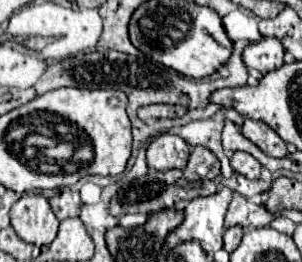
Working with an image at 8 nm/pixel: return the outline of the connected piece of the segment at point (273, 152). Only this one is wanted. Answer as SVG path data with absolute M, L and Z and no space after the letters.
M244 120L242 128L240 128L242 136L248 138L250 142L254 142L264 154L274 156L274 158L284 158L286 152L286 142L264 122L258 120Z

